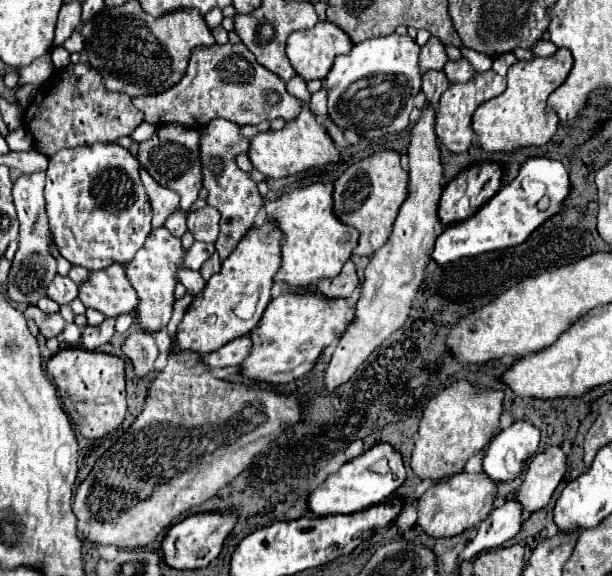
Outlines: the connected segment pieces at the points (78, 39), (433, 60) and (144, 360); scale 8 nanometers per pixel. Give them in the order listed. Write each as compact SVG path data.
M75 29L73 35L63 43L63 47L65 47L69 53L81 53L81 51L83 51L83 37L81 37L81 33Z
M429 39L421 51L419 51L419 69L421 73L433 69L433 71L441 71L441 67L445 65L447 55L445 55L445 47L441 45L439 39Z
M143 331L131 333L125 339L121 351L131 361L137 379L143 379L143 377L147 377L153 371L153 363L155 363L157 355L159 355L159 349L157 349L153 337L145 335Z

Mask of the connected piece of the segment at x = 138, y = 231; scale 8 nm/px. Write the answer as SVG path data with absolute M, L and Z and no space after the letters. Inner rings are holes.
M117 143L73 147L55 153L49 159L49 167L45 173L47 173L47 185L45 185L47 215L59 253L71 265L81 265L89 271L105 269L115 261L123 265L129 263L129 259L133 259L133 255L145 243L151 231L151 205L139 179L137 159Z

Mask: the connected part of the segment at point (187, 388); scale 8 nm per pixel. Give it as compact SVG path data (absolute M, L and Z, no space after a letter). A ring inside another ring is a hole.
M183 351L177 355L169 355L169 363L163 371L159 371L159 375L155 377L155 381L149 387L149 395L145 401L145 407L141 411L141 415L135 419L135 423L115 441L115 445L111 449L107 449L95 463L93 471L89 473L89 477L77 487L75 499L73 499L73 513L79 521L79 535L83 541L99 547L99 545L115 545L121 549L139 549L145 547L147 543L155 541L173 521L175 517L179 517L181 513L201 505L203 501L211 499L221 487L225 487L233 477L237 477L243 469L246 469L253 463L253 458L257 453L263 451L263 447L267 447L275 437L279 437L287 425L293 425L301 419L301 407L297 407L297 399L291 395L279 395L275 391L267 391L261 385L233 385L227 381L221 381L217 377L211 375L209 367L197 357L197 353L191 351Z

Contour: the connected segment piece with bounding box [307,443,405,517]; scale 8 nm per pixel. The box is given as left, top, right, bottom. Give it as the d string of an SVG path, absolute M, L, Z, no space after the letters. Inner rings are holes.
M379 443L373 449L365 451L363 455L355 457L353 461L345 463L343 467L339 467L339 471L327 475L327 479L309 493L307 497L307 507L311 513L315 513L317 517L323 515L337 515L337 513L355 513L355 511L363 511L367 507L379 505L383 503L389 495L395 493L395 489L405 481L405 467L403 467L403 459L401 455L387 443ZM379 459L387 459L389 471L385 475L373 473L371 465Z

